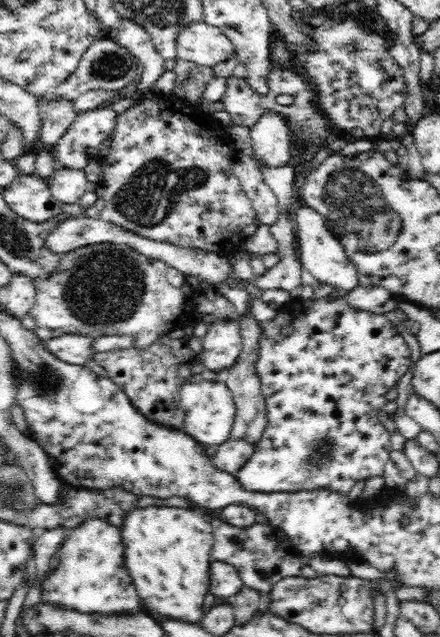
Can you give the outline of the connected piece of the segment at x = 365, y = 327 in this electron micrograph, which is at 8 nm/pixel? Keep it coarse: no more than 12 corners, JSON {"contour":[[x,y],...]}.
{"contour":[[345,297],[264,322],[249,492],[389,467],[411,351]]}

